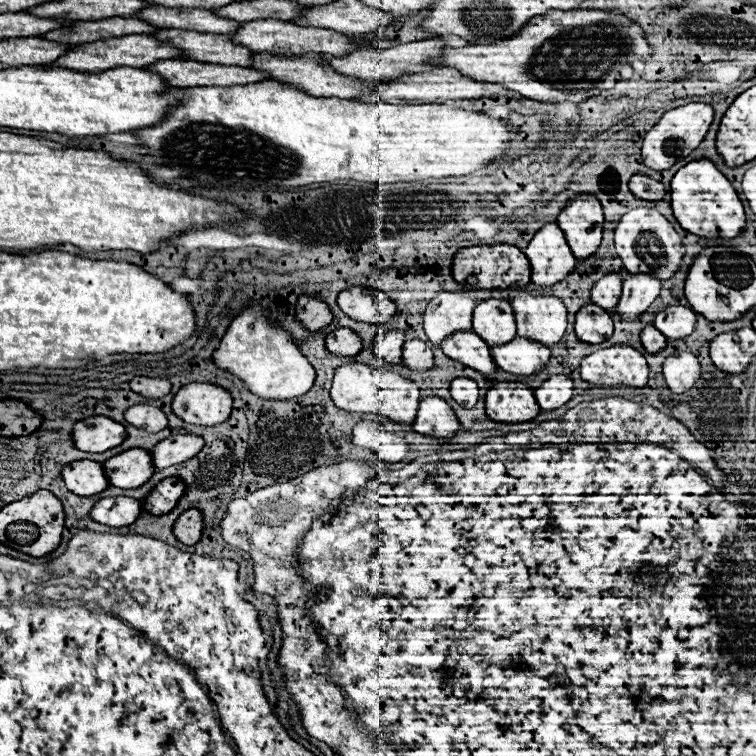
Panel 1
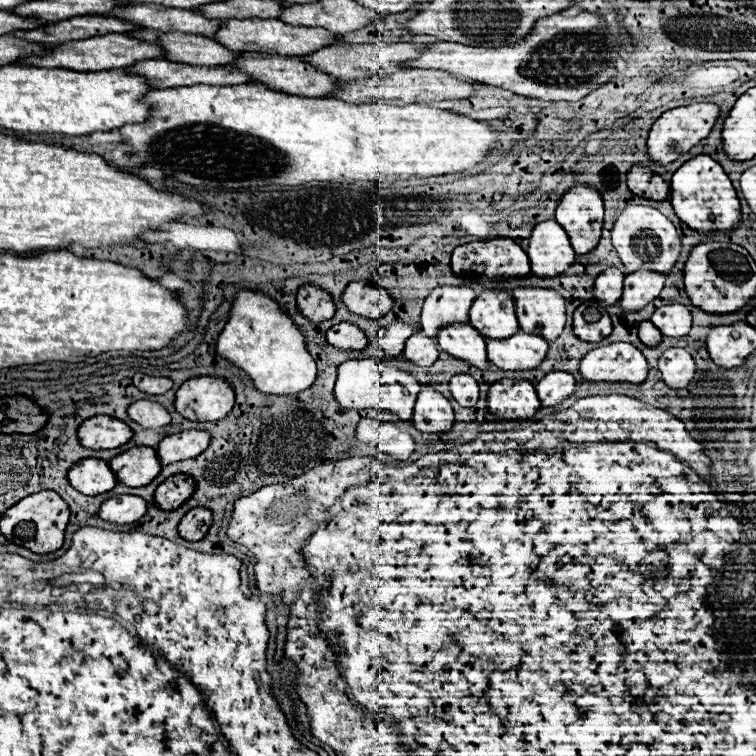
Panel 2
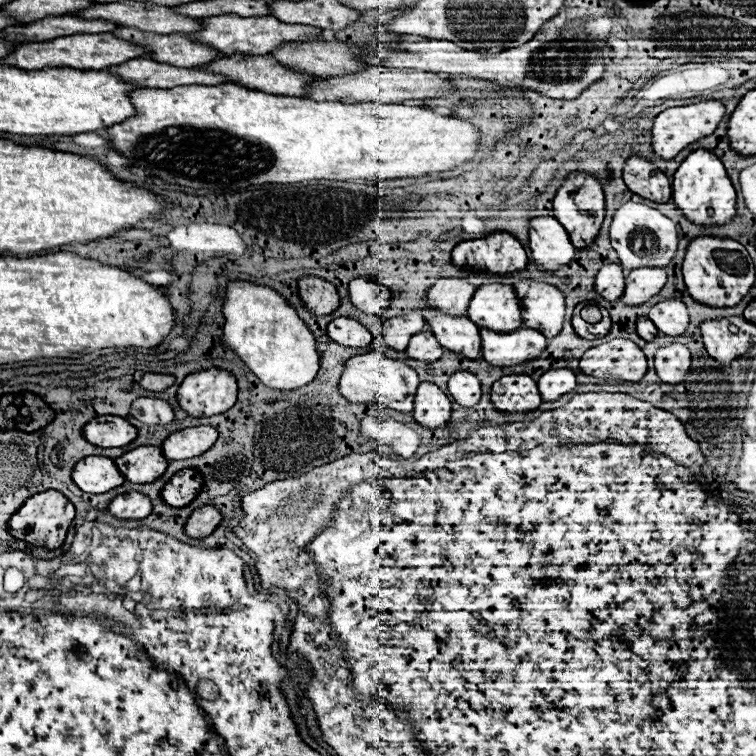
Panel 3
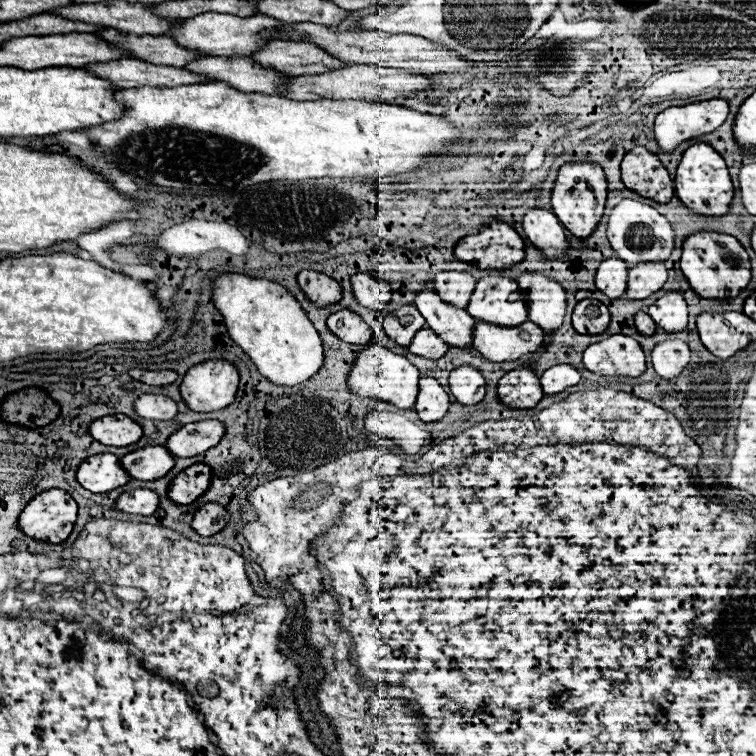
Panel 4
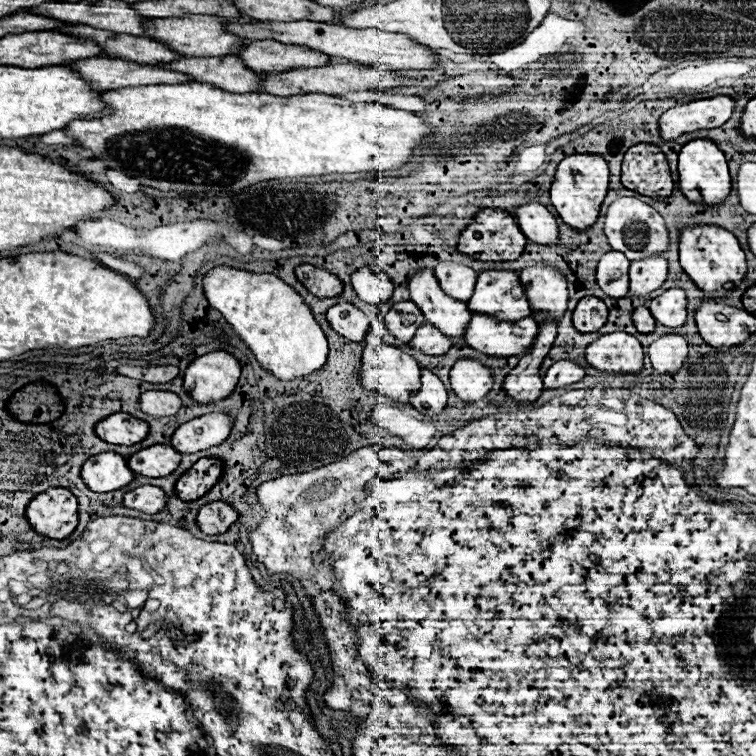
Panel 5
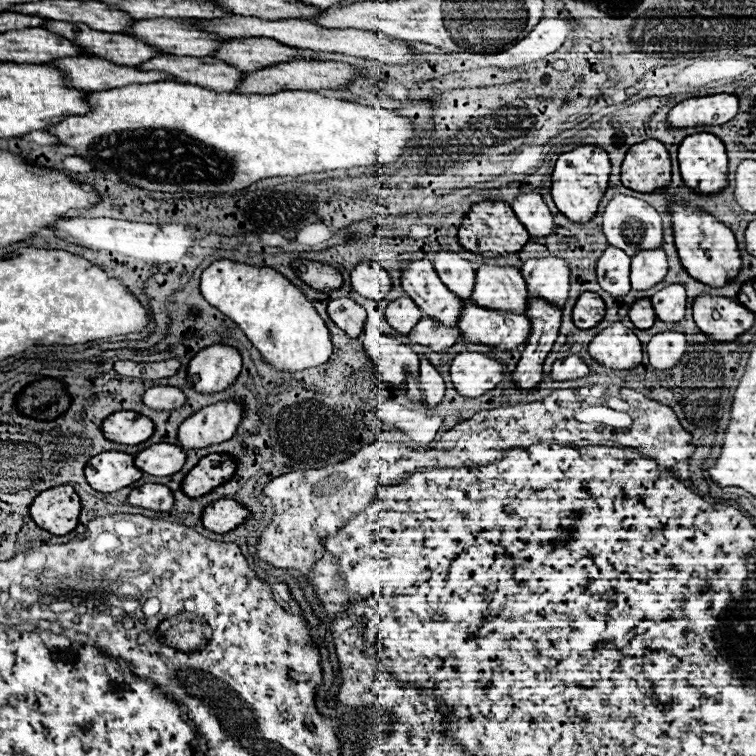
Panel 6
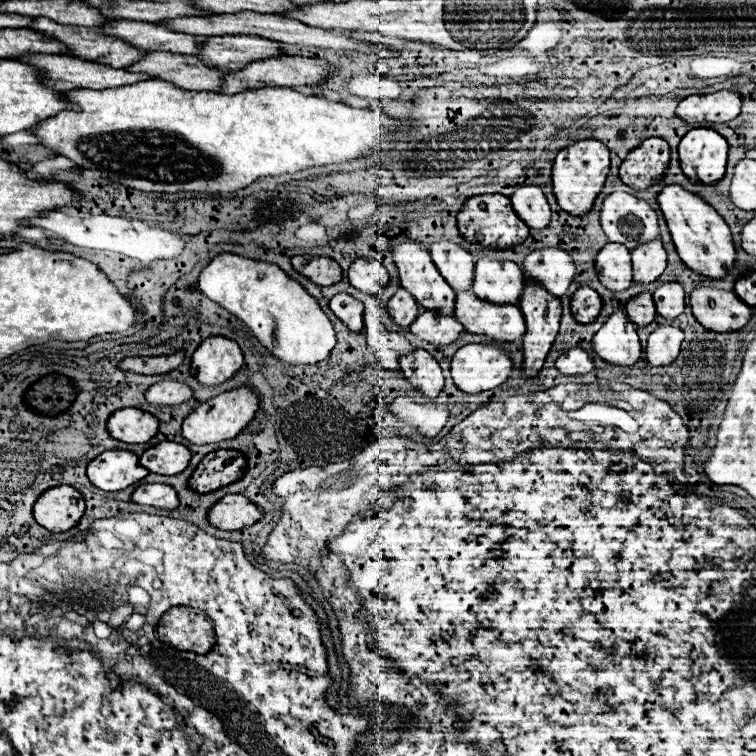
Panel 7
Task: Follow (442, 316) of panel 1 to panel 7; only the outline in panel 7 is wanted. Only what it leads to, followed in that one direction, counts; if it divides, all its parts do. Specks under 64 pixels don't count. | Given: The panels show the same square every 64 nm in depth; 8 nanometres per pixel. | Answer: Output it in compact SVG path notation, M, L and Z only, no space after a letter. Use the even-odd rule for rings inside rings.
M438 240L432 242L430 254L444 280L448 280L448 284L452 284L456 292L460 288L472 286L474 262L472 262L472 254L462 244L450 240Z

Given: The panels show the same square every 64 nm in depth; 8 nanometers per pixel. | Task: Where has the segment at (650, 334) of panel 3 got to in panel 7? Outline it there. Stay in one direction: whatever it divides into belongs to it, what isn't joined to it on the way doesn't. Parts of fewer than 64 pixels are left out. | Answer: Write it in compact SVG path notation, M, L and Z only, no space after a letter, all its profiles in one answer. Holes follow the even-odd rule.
M642 292L642 294L636 294L634 298L630 298L626 302L626 312L628 312L628 316L630 316L630 320L634 324L638 324L638 326L650 324L654 320L654 316L656 316L652 294Z

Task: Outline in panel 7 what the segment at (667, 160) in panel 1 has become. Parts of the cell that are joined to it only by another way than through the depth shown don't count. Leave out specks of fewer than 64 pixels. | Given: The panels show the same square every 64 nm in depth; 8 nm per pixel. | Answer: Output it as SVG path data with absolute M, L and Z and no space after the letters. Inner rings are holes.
M718 90L712 94L692 94L686 96L676 114L688 122L728 122L740 114L742 96L734 90Z

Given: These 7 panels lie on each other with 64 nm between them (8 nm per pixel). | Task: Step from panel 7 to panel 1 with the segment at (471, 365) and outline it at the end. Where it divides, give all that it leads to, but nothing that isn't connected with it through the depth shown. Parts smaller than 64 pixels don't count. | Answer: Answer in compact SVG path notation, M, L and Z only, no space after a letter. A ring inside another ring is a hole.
M456 378L452 380L450 394L460 406L472 408L476 406L476 400L478 400L478 384L472 378Z

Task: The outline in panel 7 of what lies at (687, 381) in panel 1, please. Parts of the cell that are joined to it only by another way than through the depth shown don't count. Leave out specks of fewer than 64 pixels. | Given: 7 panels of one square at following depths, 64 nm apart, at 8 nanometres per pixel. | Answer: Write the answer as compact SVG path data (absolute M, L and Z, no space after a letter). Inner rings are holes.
M676 326L656 328L648 338L646 360L652 366L668 366L680 354L682 340L684 340L684 332Z

